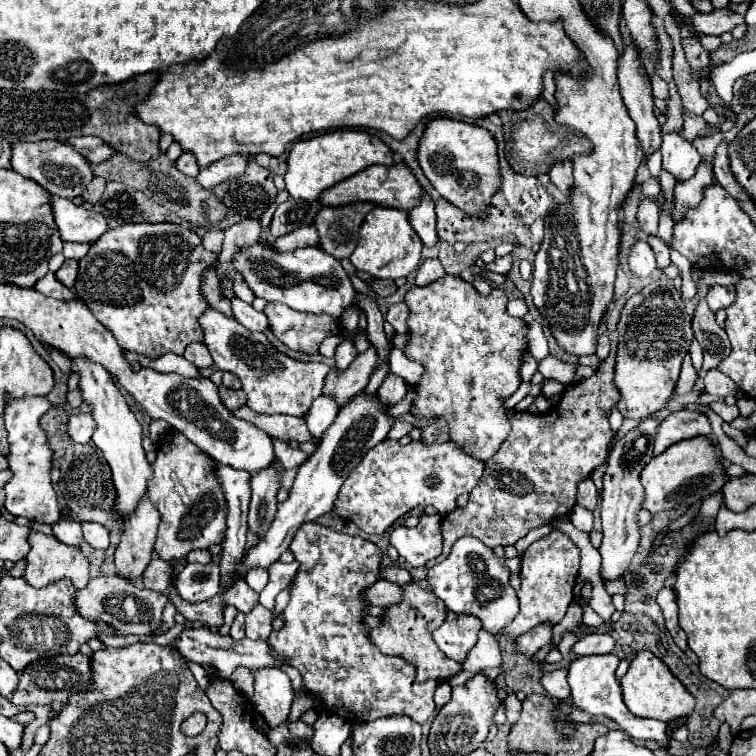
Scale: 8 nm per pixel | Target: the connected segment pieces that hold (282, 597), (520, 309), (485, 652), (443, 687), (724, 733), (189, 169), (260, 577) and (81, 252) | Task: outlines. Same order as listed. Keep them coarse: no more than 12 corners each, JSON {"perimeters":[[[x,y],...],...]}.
{"perimeters":[[[292,583],[276,597],[274,617],[278,617],[287,606]],[[512,299],[508,313],[514,317],[524,317],[528,305],[524,299]],[[482,629],[478,645],[464,659],[464,669],[478,673],[498,667],[496,637]],[[448,683],[438,685],[434,701],[438,707],[444,707],[450,699]],[[727,723],[718,732],[718,745],[729,753],[734,736]],[[190,151],[178,157],[176,167],[196,177],[200,167]],[[250,569],[244,581],[260,593],[268,583],[266,569]],[[63,242],[66,259],[80,260],[88,253],[88,243]]]}

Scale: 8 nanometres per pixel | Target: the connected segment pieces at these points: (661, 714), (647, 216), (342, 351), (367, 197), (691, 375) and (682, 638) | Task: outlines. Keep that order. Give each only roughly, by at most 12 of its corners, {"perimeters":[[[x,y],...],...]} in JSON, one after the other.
{"perimeters":[[[650,651],[620,679],[638,717],[672,721],[694,709],[690,691]],[[642,199],[638,225],[646,235],[658,235],[658,205]],[[350,339],[336,347],[336,367],[346,369],[358,351]],[[406,163],[372,165],[324,191],[322,205],[370,201],[410,211],[418,179]],[[684,357],[674,393],[688,393],[698,379],[690,357]],[[670,585],[658,591],[666,629],[676,645],[688,651],[686,633],[678,625],[676,593]]]}

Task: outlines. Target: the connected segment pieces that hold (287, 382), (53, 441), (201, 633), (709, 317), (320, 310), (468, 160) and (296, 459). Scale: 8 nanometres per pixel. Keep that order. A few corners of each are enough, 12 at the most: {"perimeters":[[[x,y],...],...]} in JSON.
{"perimeters":[[[208,307],[214,365],[248,407],[306,415],[330,367],[276,351],[264,333]],[[50,407],[42,427],[60,465],[58,487],[76,521],[110,519],[110,467],[68,437],[70,413]],[[182,629],[174,647],[222,679],[236,667],[278,667],[266,641]],[[706,301],[692,321],[694,337],[704,349],[702,373],[730,353],[726,331],[716,323]],[[254,243],[234,267],[256,297],[340,319],[356,289],[320,247]],[[430,121],[418,161],[470,217],[502,185],[490,131]],[[274,441],[274,451],[284,469],[300,467],[308,455],[288,443]]]}

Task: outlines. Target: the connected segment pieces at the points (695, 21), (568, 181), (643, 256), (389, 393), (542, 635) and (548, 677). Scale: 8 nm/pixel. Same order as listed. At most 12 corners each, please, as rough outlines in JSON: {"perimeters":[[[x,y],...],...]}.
{"perimeters":[[[730,9],[696,13],[696,33],[722,35],[742,23],[744,15]],[[572,161],[556,163],[550,169],[552,183],[570,195],[574,189]],[[636,241],[628,265],[636,277],[650,277],[656,259],[646,241]],[[398,375],[386,377],[378,397],[388,407],[402,401],[406,381]],[[540,623],[518,639],[518,651],[534,655],[550,643],[552,625]],[[568,667],[554,669],[542,677],[550,697],[570,697],[566,681]]]}

